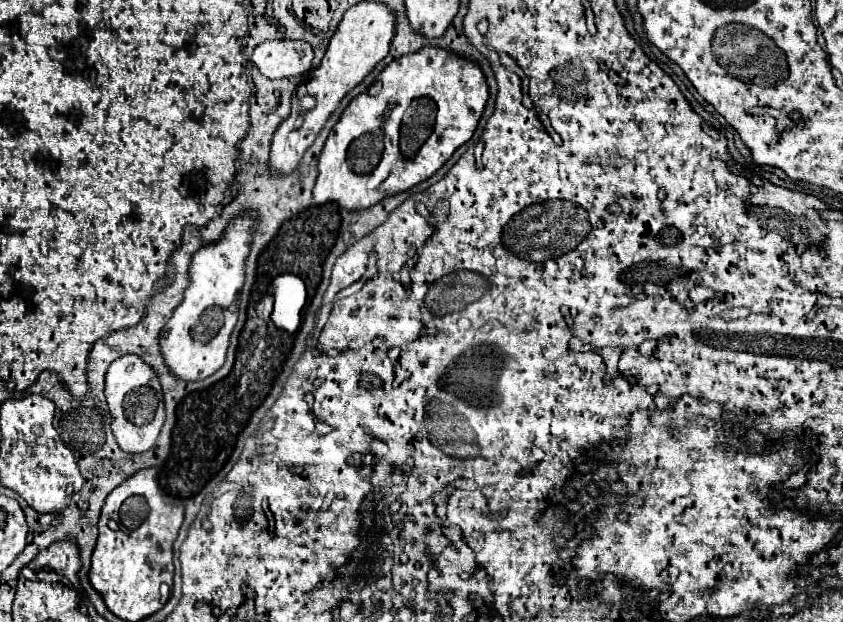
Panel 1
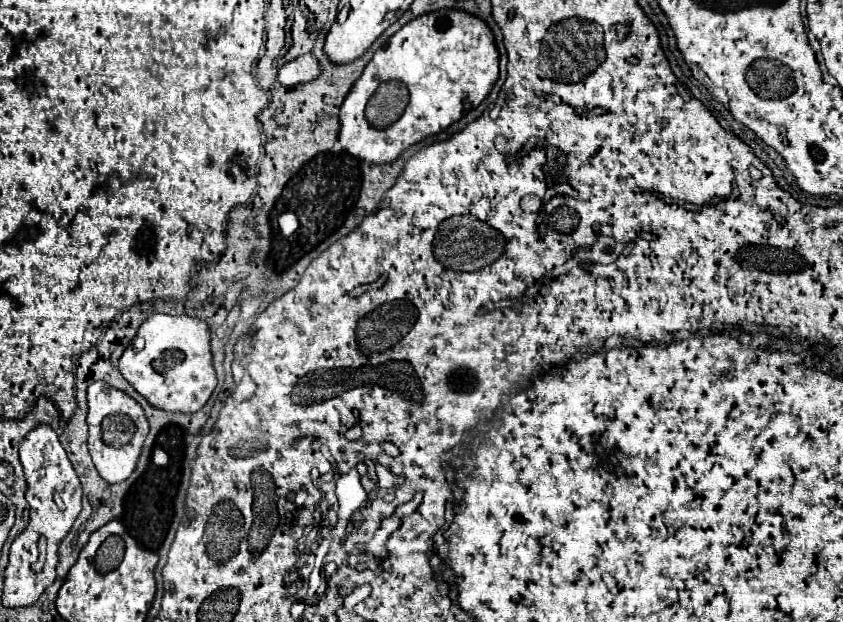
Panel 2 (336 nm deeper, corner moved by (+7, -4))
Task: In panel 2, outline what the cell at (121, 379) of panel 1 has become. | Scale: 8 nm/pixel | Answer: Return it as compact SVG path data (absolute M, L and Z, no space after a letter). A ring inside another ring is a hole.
M95 381L87 389L87 401L89 401L89 451L91 459L99 471L99 475L109 483L121 483L125 481L139 459L141 445L149 433L147 417L141 409L141 405L127 395L125 391L119 391L109 385L101 385L101 381Z

